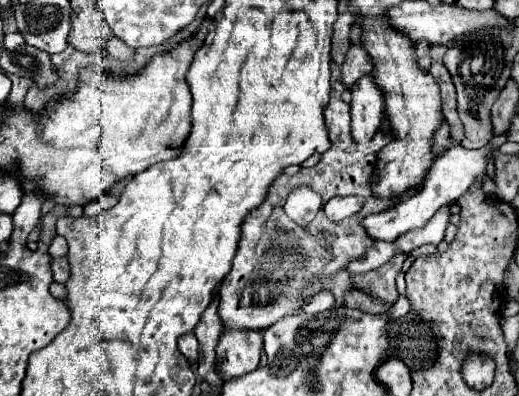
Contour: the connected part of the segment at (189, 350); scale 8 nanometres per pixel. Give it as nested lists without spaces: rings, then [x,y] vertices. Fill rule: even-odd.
[[[193,332],[181,336],[179,348],[181,348],[181,352],[183,352],[191,362],[197,362],[197,360],[199,360],[199,342],[197,342],[197,338],[195,338]]]

